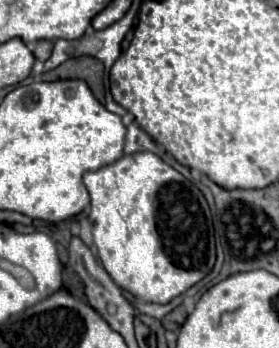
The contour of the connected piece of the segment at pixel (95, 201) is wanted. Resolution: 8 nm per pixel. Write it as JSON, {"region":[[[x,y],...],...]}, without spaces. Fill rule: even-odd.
{"region":[[[136,152],[136,154],[128,154],[122,156],[120,160],[116,160],[114,164],[102,166],[100,170],[94,172],[86,172],[84,174],[84,186],[90,192],[90,214],[87,219],[75,219],[70,224],[70,231],[73,236],[79,237],[91,250],[104,270],[110,274],[110,278],[122,288],[128,290],[132,296],[136,296],[142,302],[156,302],[156,304],[166,304],[172,298],[180,296],[182,292],[186,292],[192,284],[196,284],[198,280],[202,280],[214,266],[216,260],[216,248],[214,248],[214,228],[212,228],[212,216],[210,216],[210,208],[206,204],[206,198],[202,196],[202,192],[190,182],[186,180],[180,172],[176,172],[172,166],[168,166],[162,158],[158,158],[152,152]]]}

